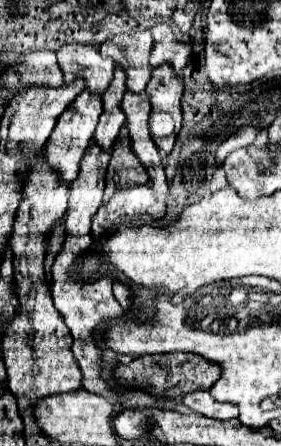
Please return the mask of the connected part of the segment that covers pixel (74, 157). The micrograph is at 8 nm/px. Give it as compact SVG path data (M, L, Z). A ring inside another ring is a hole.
M83 91L61 115L61 119L57 121L57 127L53 129L53 135L47 139L45 143L45 151L43 157L47 159L47 165L59 175L59 179L63 183L71 183L77 177L77 169L79 169L79 161L85 153L85 149L91 143L93 131L97 127L99 115L101 115L101 97L97 95L89 95L89 91Z

